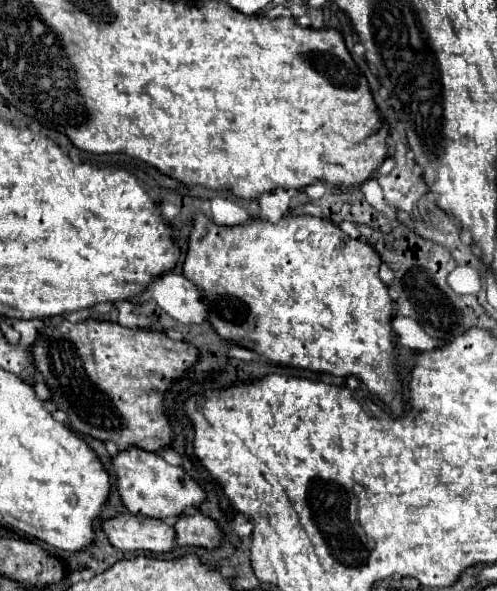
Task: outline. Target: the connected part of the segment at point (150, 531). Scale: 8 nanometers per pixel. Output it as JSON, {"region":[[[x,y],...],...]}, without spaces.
{"region":[[[117,513],[101,525],[111,545],[119,551],[153,551],[167,553],[173,547],[175,531],[163,519],[137,517],[131,513]]]}

